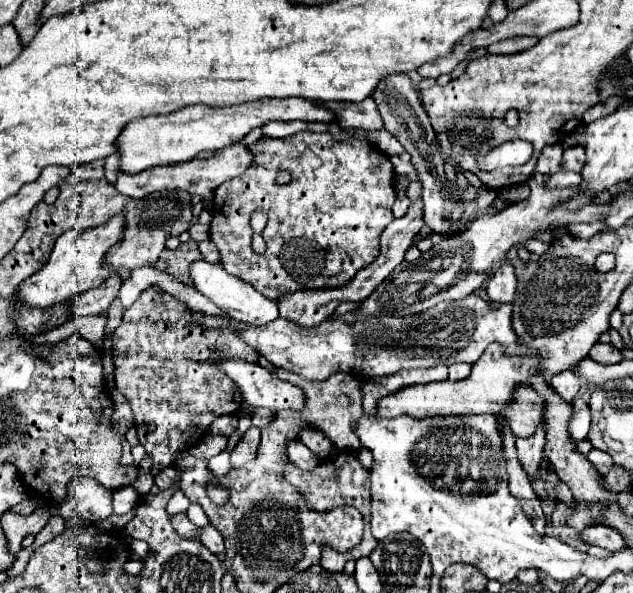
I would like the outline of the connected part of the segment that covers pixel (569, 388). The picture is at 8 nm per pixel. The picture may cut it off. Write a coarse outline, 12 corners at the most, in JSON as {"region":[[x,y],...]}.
{"region":[[573,370],[551,378],[553,390],[565,402],[573,402],[581,380]]}

